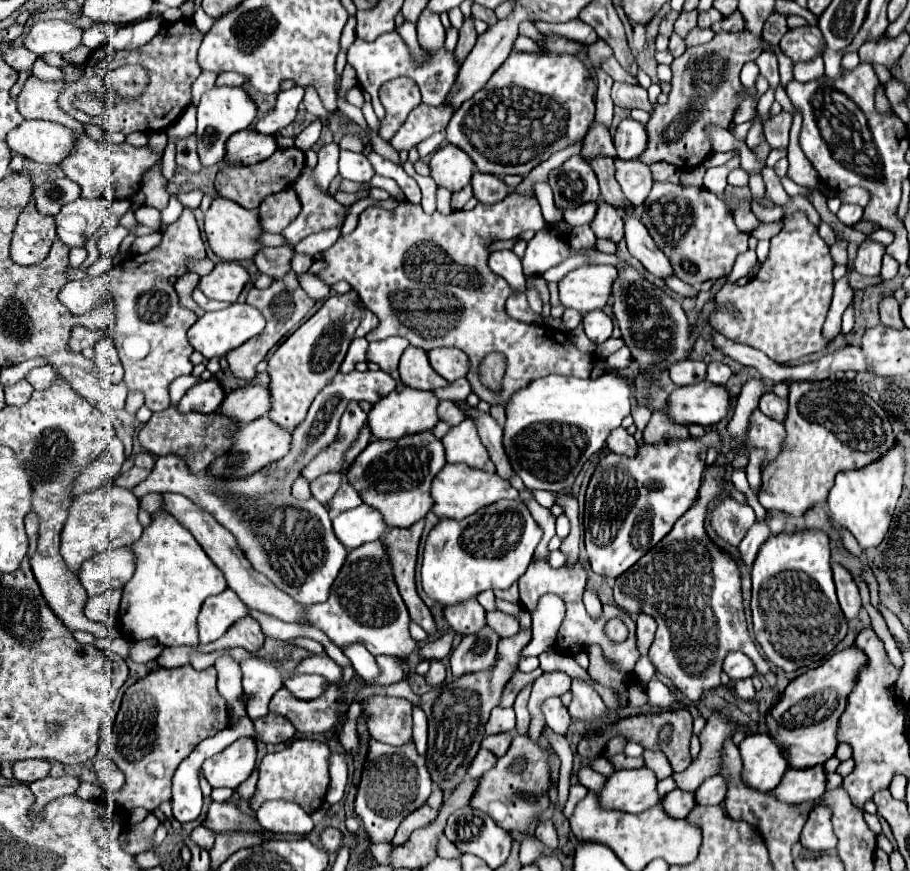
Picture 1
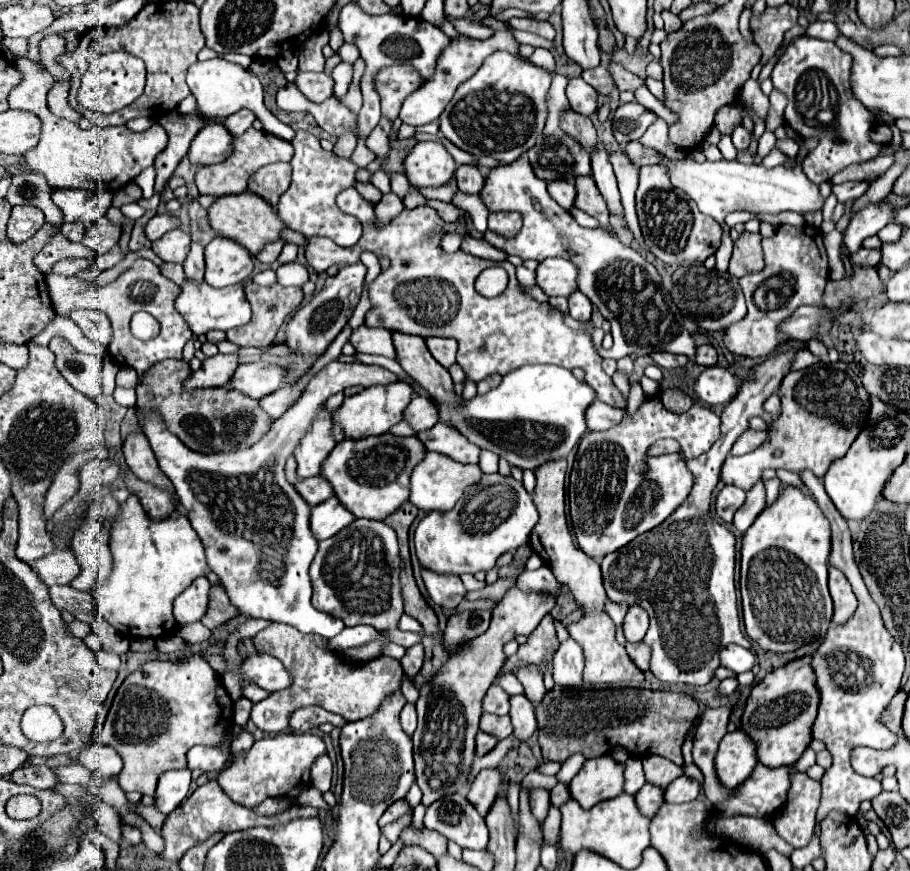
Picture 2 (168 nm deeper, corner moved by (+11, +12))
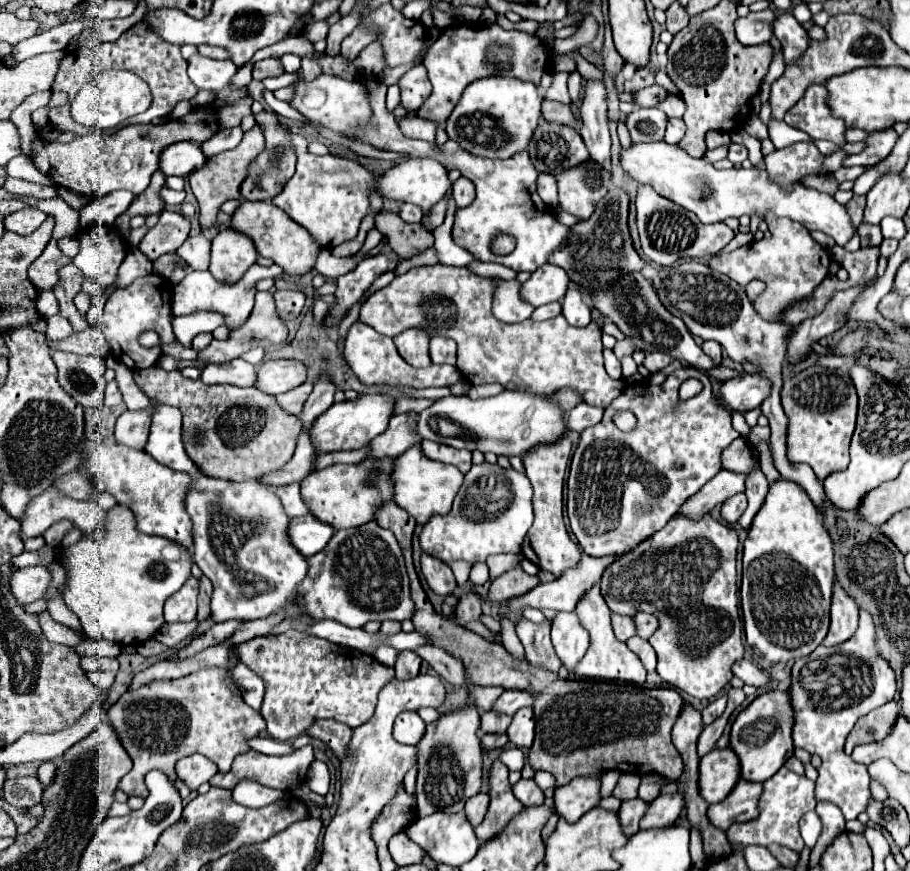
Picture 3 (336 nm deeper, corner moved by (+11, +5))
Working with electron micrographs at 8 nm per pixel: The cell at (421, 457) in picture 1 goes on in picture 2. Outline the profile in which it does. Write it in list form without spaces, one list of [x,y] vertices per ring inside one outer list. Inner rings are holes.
[[[391,432],[379,434],[379,436],[369,436],[361,440],[351,440],[345,438],[343,442],[337,444],[337,448],[327,456],[323,462],[323,476],[333,484],[337,498],[345,508],[349,508],[357,518],[369,518],[369,520],[385,520],[391,512],[399,510],[401,504],[409,500],[411,494],[411,472],[413,468],[423,460],[425,448],[419,442],[417,436],[395,436]]]

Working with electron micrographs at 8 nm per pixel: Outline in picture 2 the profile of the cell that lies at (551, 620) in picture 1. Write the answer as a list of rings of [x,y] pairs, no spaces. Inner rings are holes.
[[[541,566],[539,570],[523,570],[517,578],[517,588],[523,588],[523,592],[541,592],[555,596],[561,584],[555,580],[551,568]]]

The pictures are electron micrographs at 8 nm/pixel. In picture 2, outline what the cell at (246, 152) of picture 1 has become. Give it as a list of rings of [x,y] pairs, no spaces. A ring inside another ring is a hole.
[[[205,124],[189,148],[189,158],[195,164],[215,164],[227,160],[233,148],[233,136],[223,124]]]

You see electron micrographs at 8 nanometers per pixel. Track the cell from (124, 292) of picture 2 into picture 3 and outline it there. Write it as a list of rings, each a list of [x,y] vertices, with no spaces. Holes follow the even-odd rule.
[[[155,273],[145,275],[135,279],[133,285],[115,291],[107,303],[105,303],[105,311],[103,311],[103,321],[99,325],[99,329],[103,331],[103,335],[107,337],[113,355],[125,363],[131,371],[139,371],[145,367],[151,367],[159,361],[159,357],[163,355],[161,345],[155,347],[143,347],[139,343],[141,333],[145,331],[155,331],[161,339],[161,343],[171,343],[175,339],[173,335],[173,315],[171,315],[171,283]]]

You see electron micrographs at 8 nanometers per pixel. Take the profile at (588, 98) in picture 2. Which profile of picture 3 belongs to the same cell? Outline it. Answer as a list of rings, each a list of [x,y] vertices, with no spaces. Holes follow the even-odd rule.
[[[573,71],[571,75],[569,75],[569,95],[571,95],[571,99],[573,101],[577,101],[577,97],[579,97],[579,93],[581,93],[581,81],[583,81],[583,77],[579,75],[579,71]]]

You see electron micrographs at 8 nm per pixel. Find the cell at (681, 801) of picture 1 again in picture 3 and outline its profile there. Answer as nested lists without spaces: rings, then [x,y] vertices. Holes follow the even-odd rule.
[[[631,799],[631,801],[623,801],[621,809],[619,809],[619,821],[623,827],[623,833],[627,837],[635,835],[639,831],[639,819],[643,817],[643,813],[647,811],[647,803],[641,799]]]

